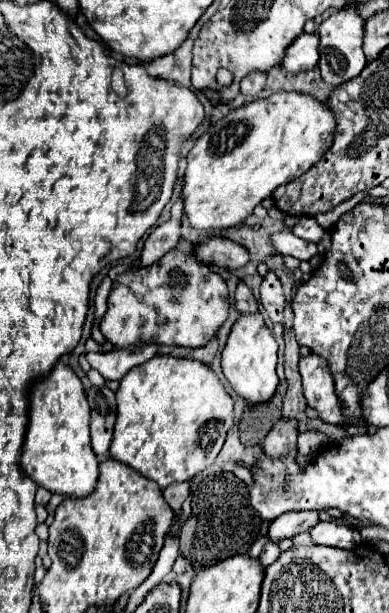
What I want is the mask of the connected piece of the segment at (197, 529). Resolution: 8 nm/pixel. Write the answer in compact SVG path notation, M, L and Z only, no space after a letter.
M232 472L208 474L198 482L192 494L192 516L180 528L180 552L196 568L210 566L234 554L248 552L254 540L260 536L260 526L262 520L248 504L248 488L244 482L238 482Z

